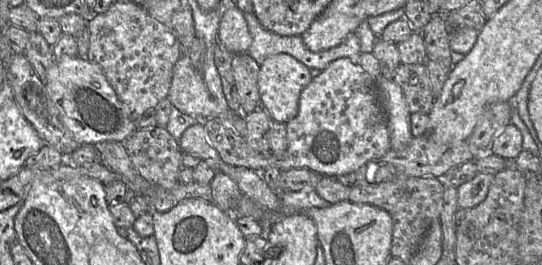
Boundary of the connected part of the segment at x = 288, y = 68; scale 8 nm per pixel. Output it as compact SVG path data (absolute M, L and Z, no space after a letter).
M285 53L268 56L260 64L258 74L261 107L265 108L272 120L288 123L298 114L300 95L312 79L310 68L293 56Z

